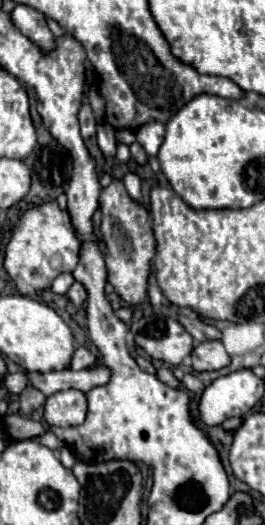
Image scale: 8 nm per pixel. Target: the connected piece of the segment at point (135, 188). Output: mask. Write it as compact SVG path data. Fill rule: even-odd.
M128 172L122 180L124 180L124 186L126 186L128 194L130 194L136 202L140 202L140 200L142 200L142 194L140 194L140 178L138 178L136 174Z

